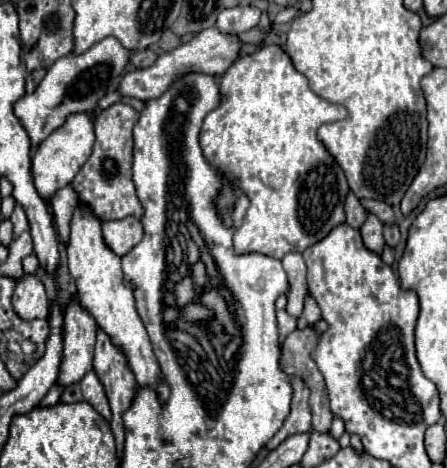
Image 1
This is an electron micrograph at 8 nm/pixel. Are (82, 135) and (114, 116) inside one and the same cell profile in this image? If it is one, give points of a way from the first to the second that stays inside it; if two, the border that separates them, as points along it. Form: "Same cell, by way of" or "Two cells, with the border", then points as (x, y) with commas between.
Two cells, with the border (71, 184), (80, 168), (86, 163), (86, 160), (88, 160), (92, 153), (94, 142), (96, 141), (94, 122)

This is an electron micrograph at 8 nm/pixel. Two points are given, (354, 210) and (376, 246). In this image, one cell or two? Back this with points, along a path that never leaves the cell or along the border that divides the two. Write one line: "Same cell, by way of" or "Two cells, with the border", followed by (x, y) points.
Two cells, with the border (359, 229), (362, 227), (362, 224), (364, 224), (364, 222), (366, 221), (367, 215), (369, 213)

